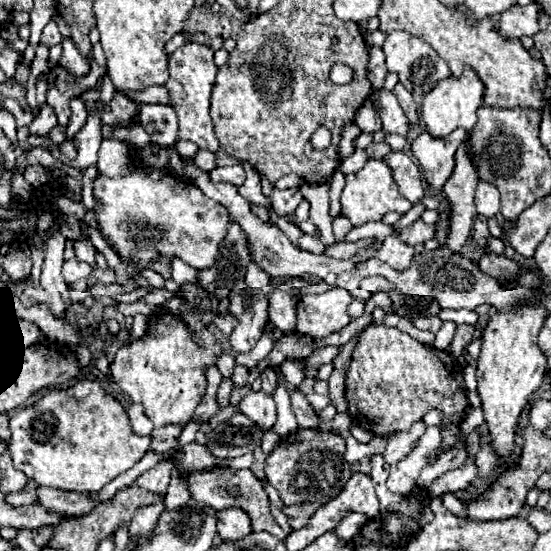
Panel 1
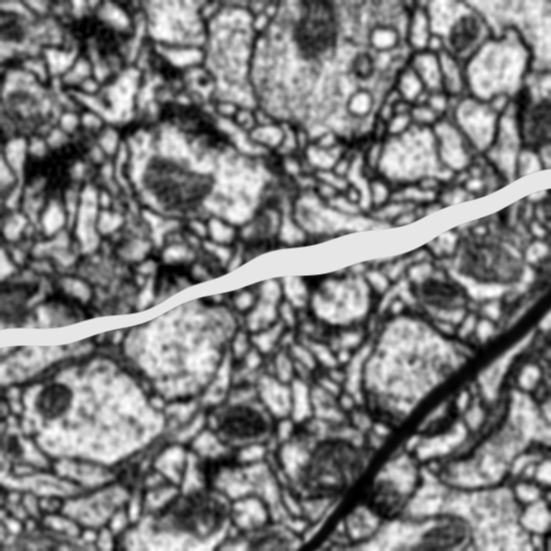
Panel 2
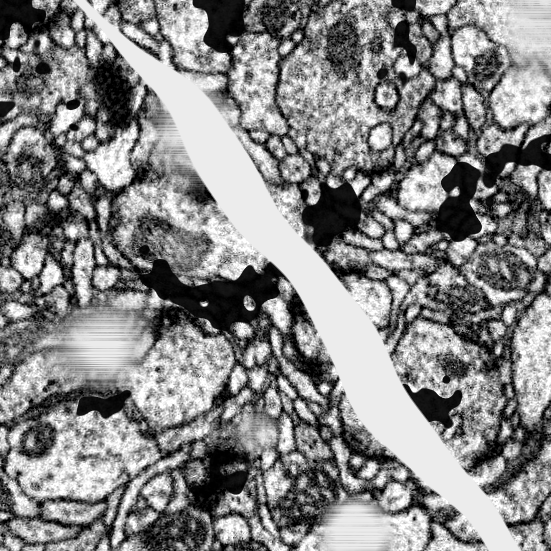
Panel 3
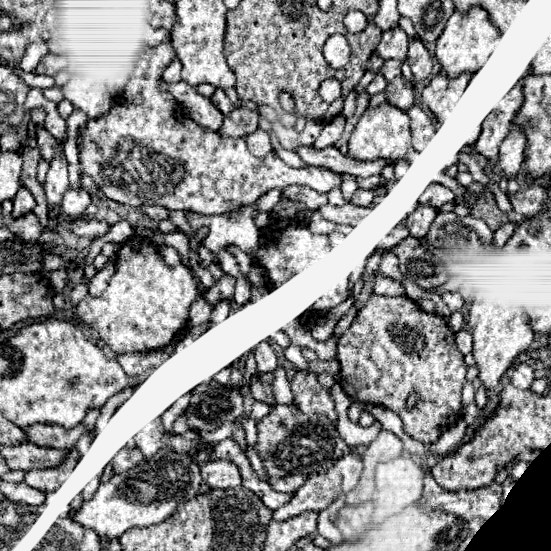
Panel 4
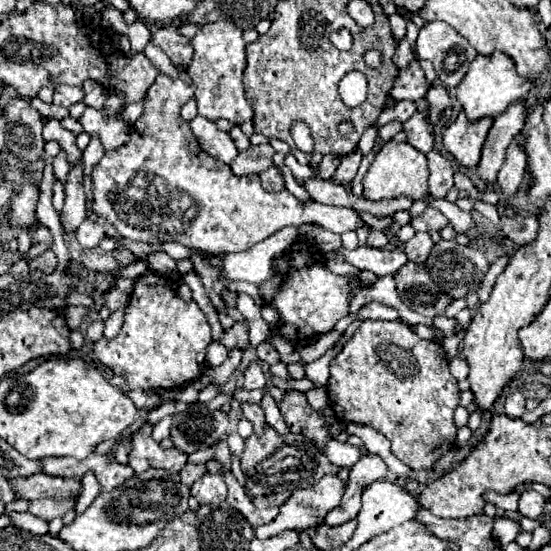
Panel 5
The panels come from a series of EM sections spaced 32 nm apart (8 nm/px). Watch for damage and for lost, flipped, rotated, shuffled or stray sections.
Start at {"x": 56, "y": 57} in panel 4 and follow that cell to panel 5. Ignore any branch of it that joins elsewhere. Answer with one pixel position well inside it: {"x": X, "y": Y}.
{"x": 65, "y": 95}

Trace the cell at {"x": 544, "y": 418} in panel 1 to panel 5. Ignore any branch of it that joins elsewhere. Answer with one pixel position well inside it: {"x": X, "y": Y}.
{"x": 516, "y": 403}

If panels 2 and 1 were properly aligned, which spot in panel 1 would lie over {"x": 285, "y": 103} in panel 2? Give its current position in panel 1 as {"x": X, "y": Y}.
{"x": 246, "y": 141}

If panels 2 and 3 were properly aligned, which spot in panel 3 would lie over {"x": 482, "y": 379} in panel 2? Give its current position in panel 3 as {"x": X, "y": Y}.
{"x": 524, "y": 415}

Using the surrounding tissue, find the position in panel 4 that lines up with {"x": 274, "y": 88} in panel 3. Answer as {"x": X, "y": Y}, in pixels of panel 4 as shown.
{"x": 221, "y": 41}

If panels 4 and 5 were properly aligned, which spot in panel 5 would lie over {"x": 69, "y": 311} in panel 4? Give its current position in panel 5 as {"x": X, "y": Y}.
{"x": 85, "y": 348}

